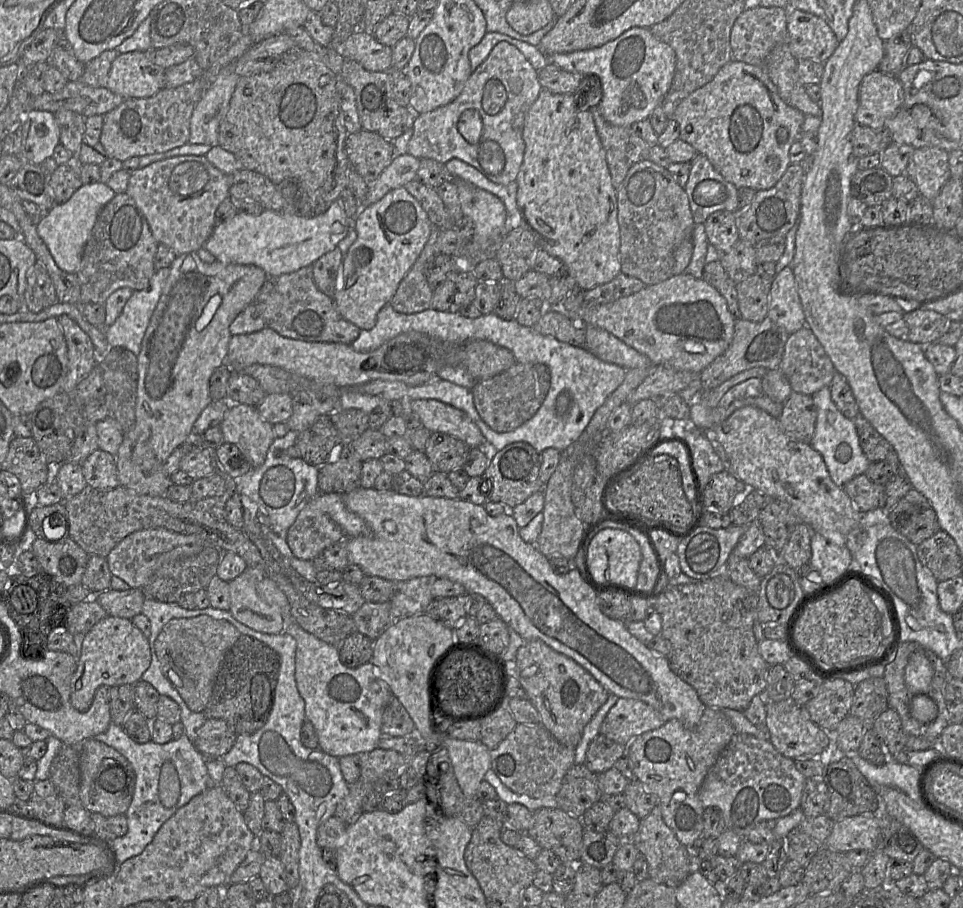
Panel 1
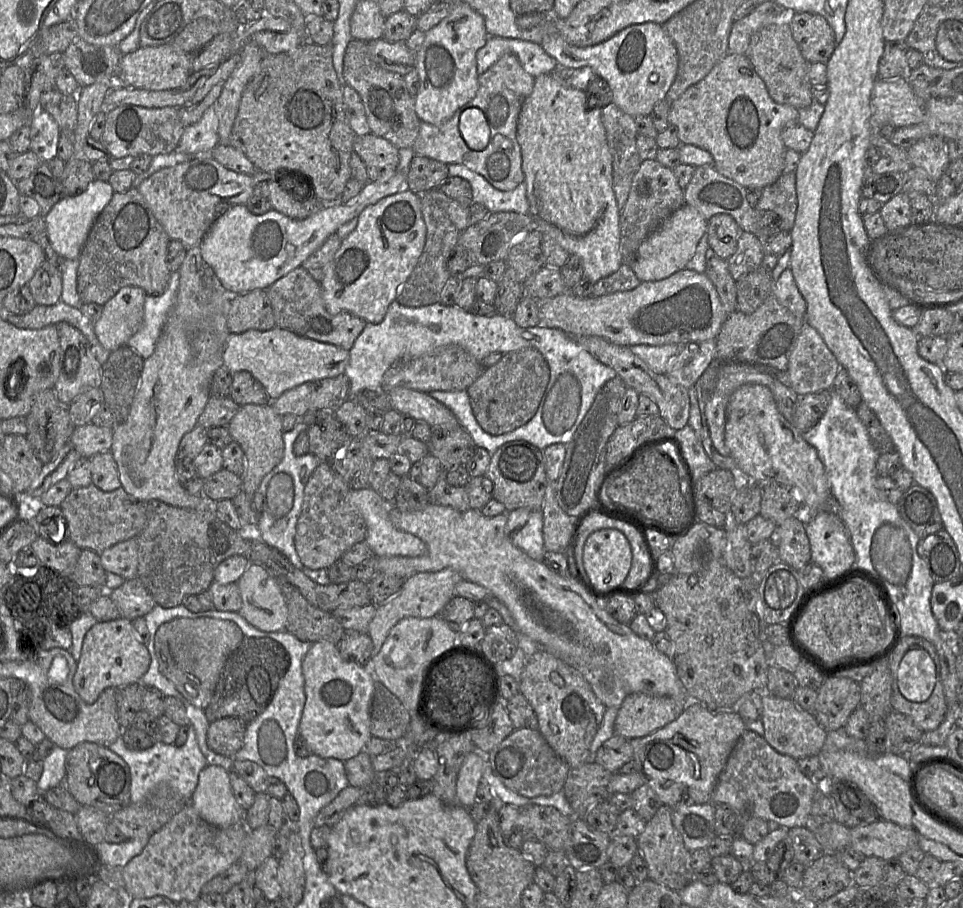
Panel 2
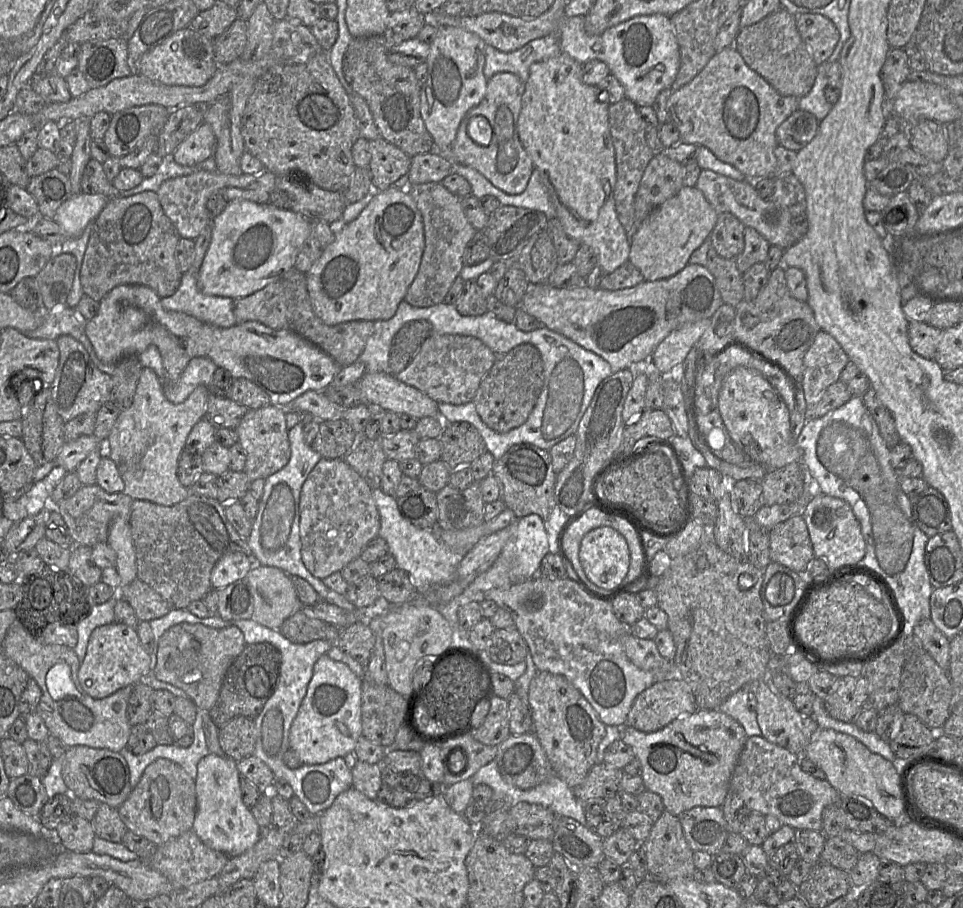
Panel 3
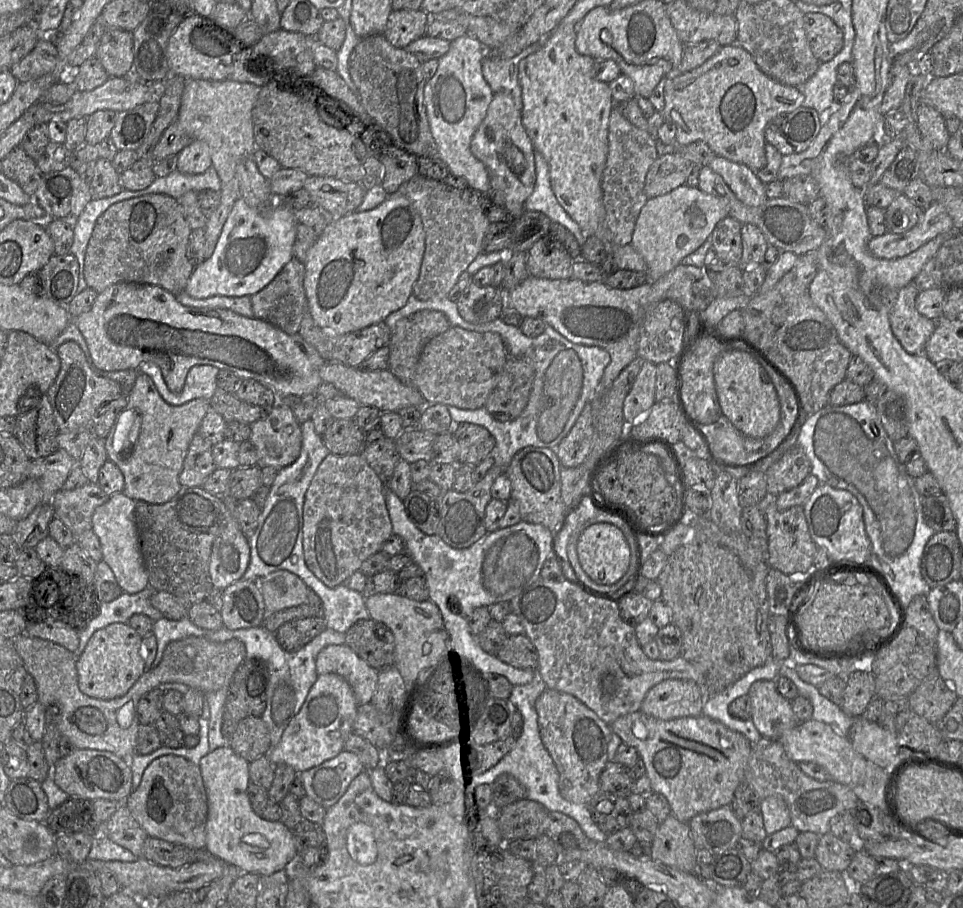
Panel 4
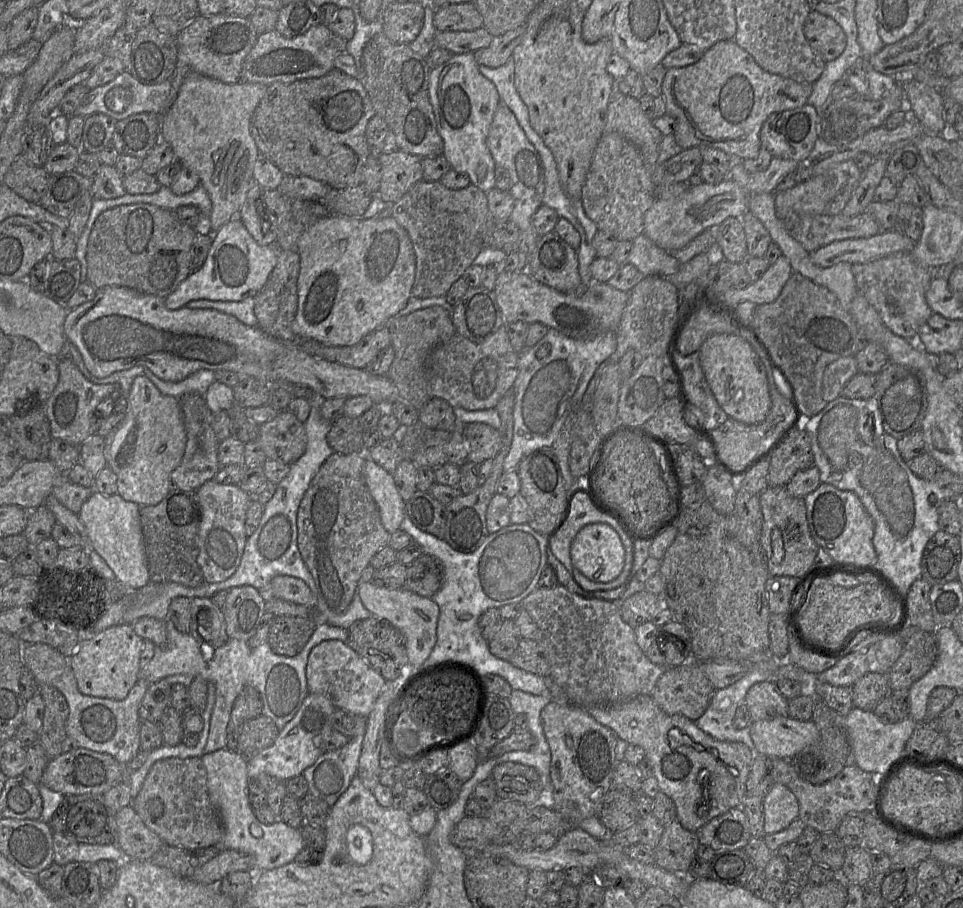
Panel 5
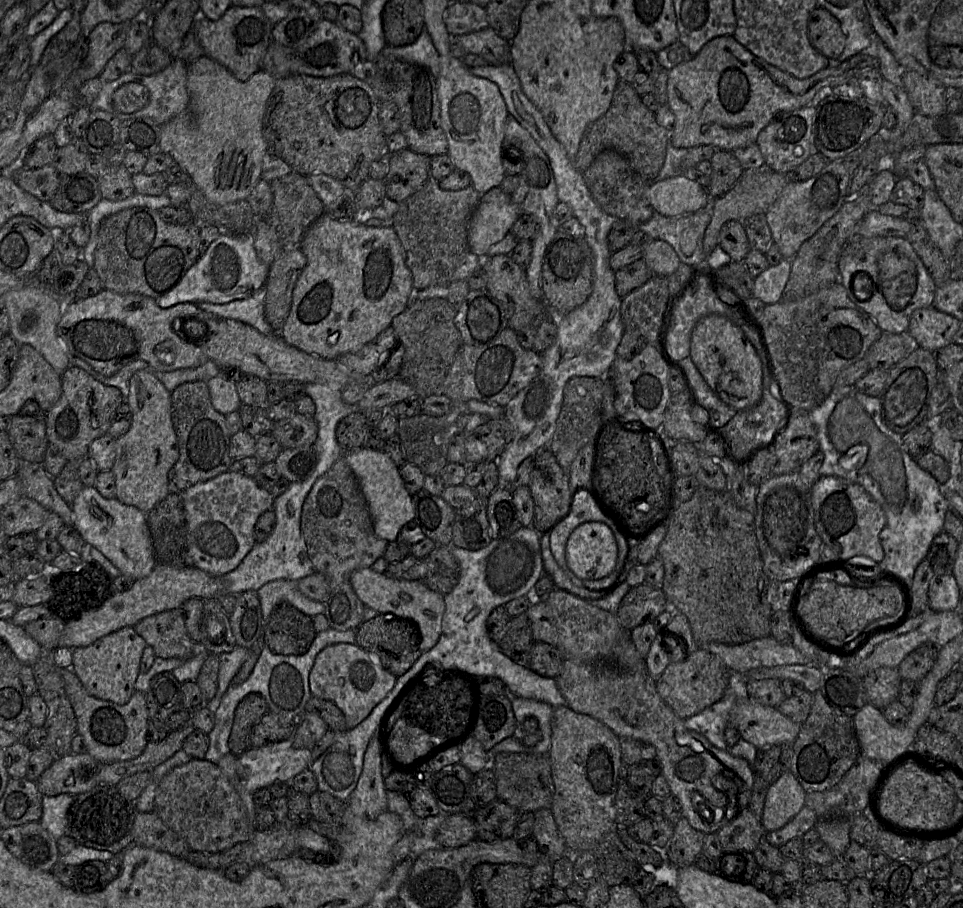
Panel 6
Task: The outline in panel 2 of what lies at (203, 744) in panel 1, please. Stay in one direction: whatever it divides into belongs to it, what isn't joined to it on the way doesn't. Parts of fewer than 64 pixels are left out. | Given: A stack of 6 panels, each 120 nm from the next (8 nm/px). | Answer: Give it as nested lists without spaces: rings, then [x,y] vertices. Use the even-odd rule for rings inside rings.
[[[238,718],[211,722],[207,731],[207,745],[217,754],[234,758],[244,746],[247,725]]]

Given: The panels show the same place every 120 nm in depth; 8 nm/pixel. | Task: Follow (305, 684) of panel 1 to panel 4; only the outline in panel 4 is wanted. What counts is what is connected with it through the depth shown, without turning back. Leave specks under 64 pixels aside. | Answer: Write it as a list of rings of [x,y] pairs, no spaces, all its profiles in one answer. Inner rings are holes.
[[[334,673],[322,674],[310,689],[300,711],[283,732],[277,746],[266,756],[274,764],[286,764],[297,773],[309,770],[336,757],[353,731],[357,702],[348,682]]]

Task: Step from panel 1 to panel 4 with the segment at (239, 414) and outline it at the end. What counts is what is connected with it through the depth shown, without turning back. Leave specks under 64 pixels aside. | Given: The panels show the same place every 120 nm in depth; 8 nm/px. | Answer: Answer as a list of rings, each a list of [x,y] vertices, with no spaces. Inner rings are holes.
[[[274,405],[267,410],[266,415],[253,422],[249,441],[258,454],[260,467],[271,466],[284,468],[292,464],[300,455],[302,432],[300,423],[296,420],[291,407]]]

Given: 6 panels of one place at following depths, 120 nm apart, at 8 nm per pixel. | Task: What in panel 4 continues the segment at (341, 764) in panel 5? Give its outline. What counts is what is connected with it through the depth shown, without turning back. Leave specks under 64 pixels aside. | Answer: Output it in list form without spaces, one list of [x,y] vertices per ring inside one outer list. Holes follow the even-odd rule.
[[[343,750],[336,757],[297,773],[306,795],[325,809],[333,806],[350,783],[364,771],[356,754]]]

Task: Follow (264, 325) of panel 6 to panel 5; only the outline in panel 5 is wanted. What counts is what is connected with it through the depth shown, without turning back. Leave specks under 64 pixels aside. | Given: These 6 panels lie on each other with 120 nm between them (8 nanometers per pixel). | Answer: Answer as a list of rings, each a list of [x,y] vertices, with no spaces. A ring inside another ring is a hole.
[[[247,297],[241,301],[198,299],[187,303],[185,307],[196,309],[214,309],[236,317],[247,326],[257,327],[258,320],[254,313],[254,305],[254,297]]]

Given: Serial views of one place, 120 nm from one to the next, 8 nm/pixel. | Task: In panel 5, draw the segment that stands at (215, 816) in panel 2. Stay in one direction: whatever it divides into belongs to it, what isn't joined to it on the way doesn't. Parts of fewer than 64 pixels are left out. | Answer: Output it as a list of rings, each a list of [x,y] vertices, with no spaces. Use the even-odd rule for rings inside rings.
[[[228,748],[205,754],[201,758],[207,772],[210,801],[223,825],[223,838],[215,846],[251,855],[254,858],[254,872],[271,870],[294,861],[305,847],[301,832],[280,819],[265,825],[256,818],[249,802],[248,760]]]

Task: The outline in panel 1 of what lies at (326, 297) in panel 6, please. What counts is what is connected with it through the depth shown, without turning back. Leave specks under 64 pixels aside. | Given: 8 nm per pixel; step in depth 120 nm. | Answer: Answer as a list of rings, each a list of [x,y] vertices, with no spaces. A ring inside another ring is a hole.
[[[405,187],[394,189],[378,202],[362,207],[353,228],[357,233],[355,242],[343,255],[333,296],[338,313],[358,328],[369,330],[376,324],[378,312],[389,304],[403,278],[410,271],[429,239],[433,224],[419,201]]]

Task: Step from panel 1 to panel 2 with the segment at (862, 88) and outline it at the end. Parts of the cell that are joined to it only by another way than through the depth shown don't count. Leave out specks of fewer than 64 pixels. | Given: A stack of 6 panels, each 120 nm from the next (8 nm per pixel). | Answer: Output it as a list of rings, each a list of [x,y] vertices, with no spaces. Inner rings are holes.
[[[906,77],[887,80],[877,78],[870,104],[874,131],[884,125],[895,128],[915,125],[922,122],[925,115]]]

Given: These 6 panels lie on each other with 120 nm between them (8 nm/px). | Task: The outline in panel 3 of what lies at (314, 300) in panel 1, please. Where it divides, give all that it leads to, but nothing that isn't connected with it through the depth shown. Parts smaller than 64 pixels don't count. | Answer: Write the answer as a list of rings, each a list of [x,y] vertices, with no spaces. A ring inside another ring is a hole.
[[[291,269],[281,279],[286,295],[288,328],[318,346],[340,367],[356,362],[362,354],[367,340],[374,333],[374,321],[357,320],[328,325],[314,312],[307,289],[306,273]]]

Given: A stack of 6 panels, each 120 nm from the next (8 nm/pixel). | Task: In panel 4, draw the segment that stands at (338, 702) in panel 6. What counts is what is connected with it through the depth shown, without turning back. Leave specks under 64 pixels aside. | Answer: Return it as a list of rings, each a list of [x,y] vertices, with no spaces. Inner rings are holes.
[[[345,644],[323,648],[316,658],[316,671],[318,676],[328,673],[342,676],[350,685],[358,706],[370,703],[377,686],[378,671]]]

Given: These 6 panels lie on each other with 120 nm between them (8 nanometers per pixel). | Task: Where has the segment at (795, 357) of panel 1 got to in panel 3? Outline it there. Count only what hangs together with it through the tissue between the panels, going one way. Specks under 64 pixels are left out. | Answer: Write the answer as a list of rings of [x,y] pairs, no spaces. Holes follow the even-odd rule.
[[[819,331],[803,358],[800,381],[808,406],[814,405],[823,392],[839,381],[849,359],[839,343],[828,333]]]

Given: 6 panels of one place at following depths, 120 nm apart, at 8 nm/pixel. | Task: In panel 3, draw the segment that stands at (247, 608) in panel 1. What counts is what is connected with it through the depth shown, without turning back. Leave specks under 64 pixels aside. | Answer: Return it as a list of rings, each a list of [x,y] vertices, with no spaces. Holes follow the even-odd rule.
[[[255,564],[246,579],[253,592],[252,619],[278,629],[297,609],[302,608],[291,576],[277,567]]]

